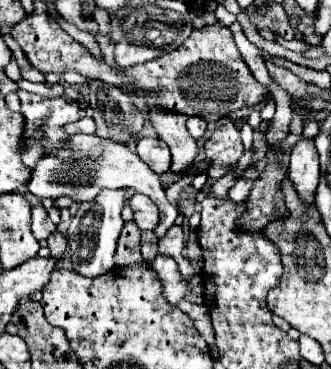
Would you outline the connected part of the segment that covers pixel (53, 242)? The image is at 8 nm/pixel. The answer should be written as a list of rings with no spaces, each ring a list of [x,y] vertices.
[[[54,232],[50,238],[48,238],[48,248],[50,248],[50,256],[54,260],[60,260],[66,252],[66,238],[58,232]]]

